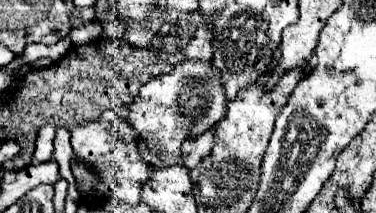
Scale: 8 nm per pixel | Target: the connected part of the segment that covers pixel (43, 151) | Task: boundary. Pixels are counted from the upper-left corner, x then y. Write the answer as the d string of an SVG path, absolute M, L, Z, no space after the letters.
M46 124L44 128L40 128L38 136L36 136L36 152L34 152L34 158L38 162L44 162L44 160L52 160L52 126Z

